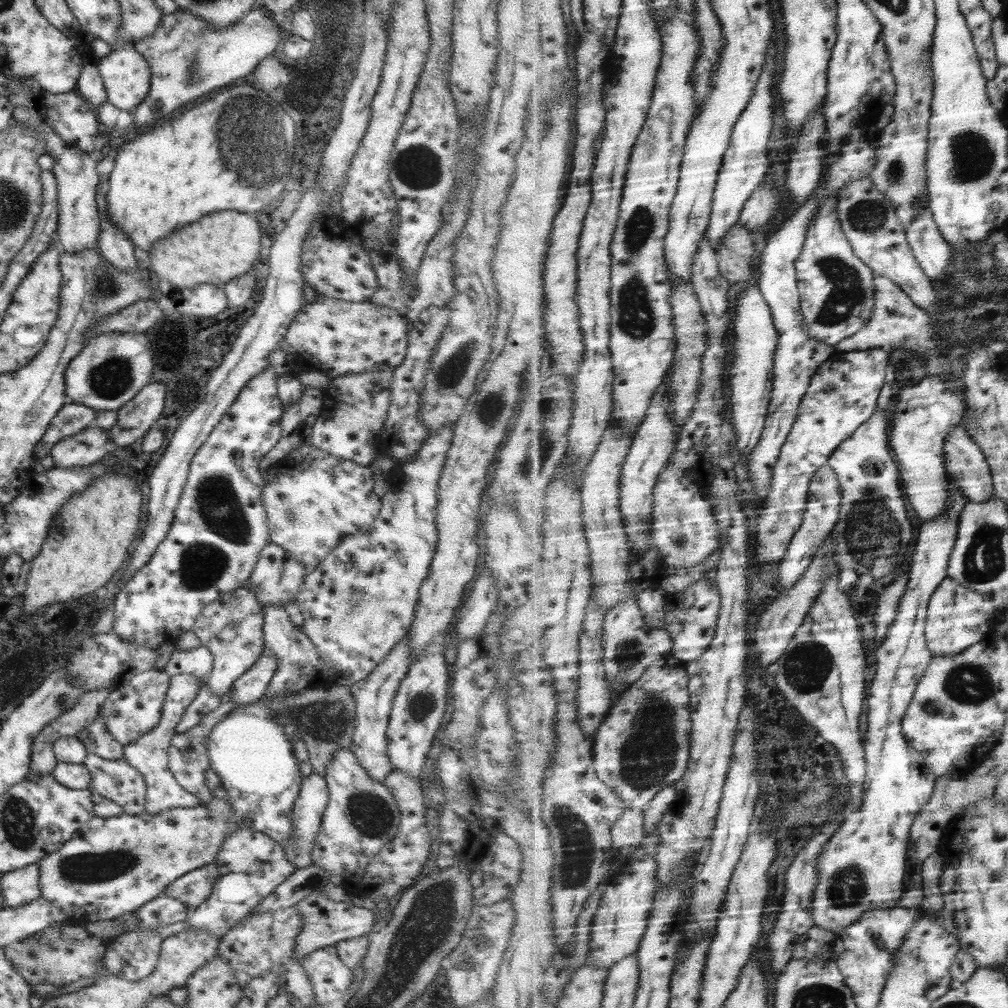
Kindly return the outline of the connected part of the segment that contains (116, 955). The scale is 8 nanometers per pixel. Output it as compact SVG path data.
M144 928L122 933L107 944L106 971L130 981L148 977L158 964L163 940L155 930Z

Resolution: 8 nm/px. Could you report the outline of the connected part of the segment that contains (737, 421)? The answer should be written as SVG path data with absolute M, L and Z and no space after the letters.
M759 284L748 286L736 302L737 314L734 322L736 340L732 345L734 364L730 366L728 380L732 396L733 417L730 419L736 431L736 445L741 454L751 457L762 439L773 400L775 384L776 353L780 346L780 332L772 306L764 298Z

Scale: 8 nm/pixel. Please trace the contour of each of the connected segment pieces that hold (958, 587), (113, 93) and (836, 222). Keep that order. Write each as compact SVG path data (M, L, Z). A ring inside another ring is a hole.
M948 577L935 592L930 603L927 618L928 646L934 656L956 655L973 647L976 643L995 633L990 622L998 616L999 607L994 604L992 596L965 587L958 580Z
M132 47L113 49L96 62L106 87L107 102L120 111L133 112L150 92L148 62Z
M831 197L820 206L804 252L797 260L797 269L801 283L802 311L806 315L806 331L810 337L838 346L872 321L877 305L876 271L856 254L854 245L846 236L840 220L838 197Z

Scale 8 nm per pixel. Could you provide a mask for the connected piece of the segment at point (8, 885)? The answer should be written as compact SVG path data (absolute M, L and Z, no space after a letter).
M37 863L4 873L1 879L1 896L4 898L5 907L15 908L39 898L39 877L40 868Z

